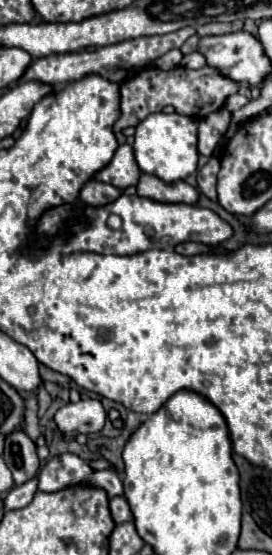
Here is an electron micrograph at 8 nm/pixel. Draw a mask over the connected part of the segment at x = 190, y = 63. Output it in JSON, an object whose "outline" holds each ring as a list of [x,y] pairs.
{"outline":[[[198,51],[184,55],[181,66],[188,69],[200,69],[206,65],[206,58]]]}

